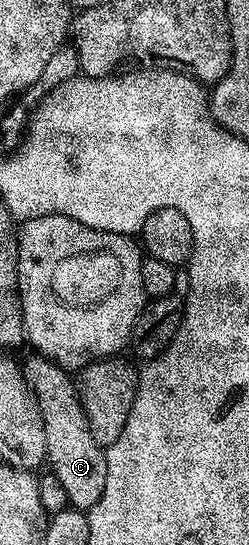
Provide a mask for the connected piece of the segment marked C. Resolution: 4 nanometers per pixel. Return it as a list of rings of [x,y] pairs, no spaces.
[[[31,354],[27,361],[22,361],[21,367],[23,377],[31,387],[31,393],[35,395],[35,401],[41,410],[47,447],[46,463],[49,465],[50,475],[61,482],[68,505],[78,512],[88,513],[93,506],[97,506],[97,502],[101,502],[101,494],[105,494],[107,453],[89,430],[89,422],[79,401],[76,381],[72,377],[70,380],[67,377],[70,375],[46,356]]]

